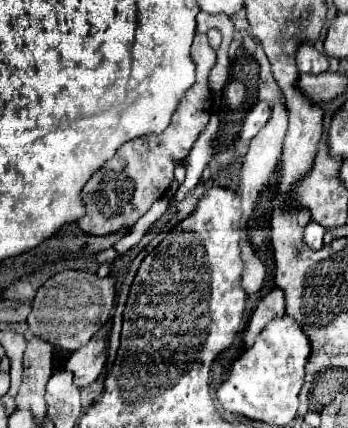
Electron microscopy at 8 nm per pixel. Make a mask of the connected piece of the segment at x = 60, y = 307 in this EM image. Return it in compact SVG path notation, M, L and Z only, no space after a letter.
M64 270L48 278L46 284L38 288L36 298L32 300L32 312L26 322L30 332L40 340L72 352L84 346L100 330L100 326L112 314L112 302L112 278L98 278L96 274L90 274L86 270Z

